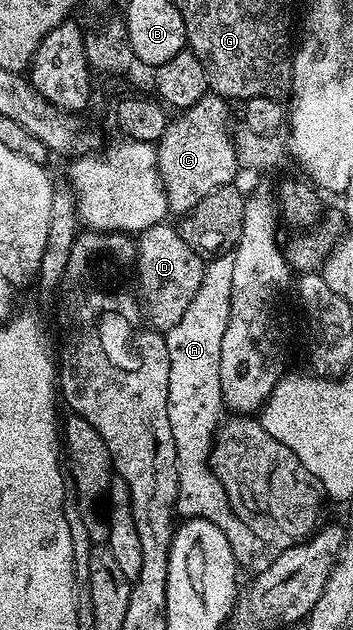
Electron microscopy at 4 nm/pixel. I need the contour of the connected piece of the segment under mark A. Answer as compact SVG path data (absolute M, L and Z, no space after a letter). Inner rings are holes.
M232 250L217 254L205 264L202 283L194 299L190 299L190 307L186 307L182 319L167 330L166 340L170 351L168 414L178 467L177 514L184 519L204 518L214 523L230 540L237 568L243 576L246 574L251 579L269 567L271 550L246 523L234 515L229 496L211 465L216 432L226 407L221 395L221 353L222 338L229 323L235 253Z

